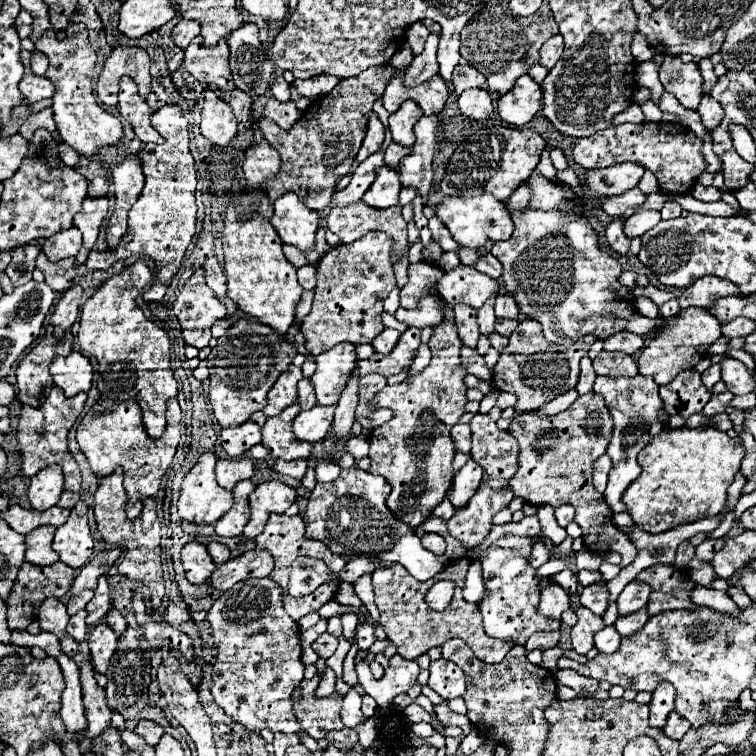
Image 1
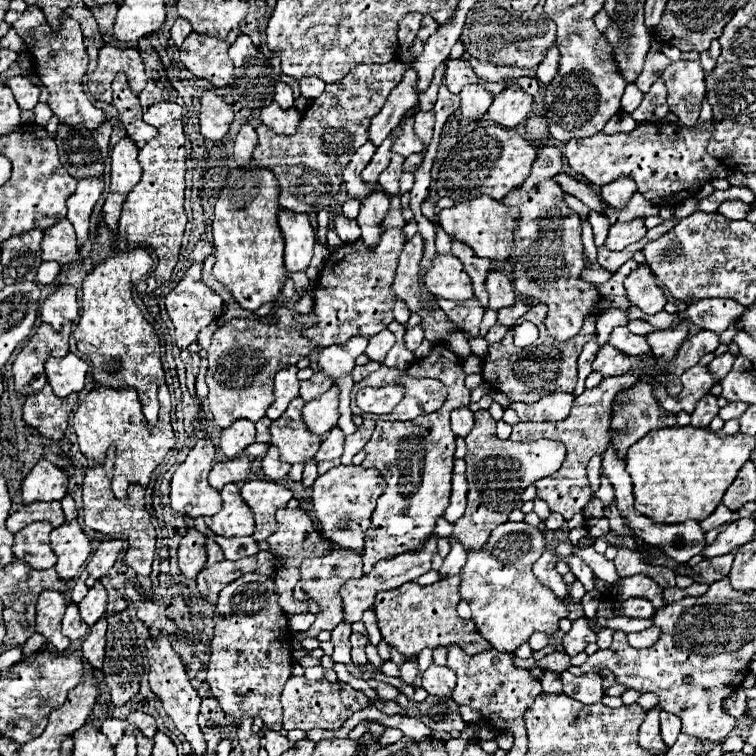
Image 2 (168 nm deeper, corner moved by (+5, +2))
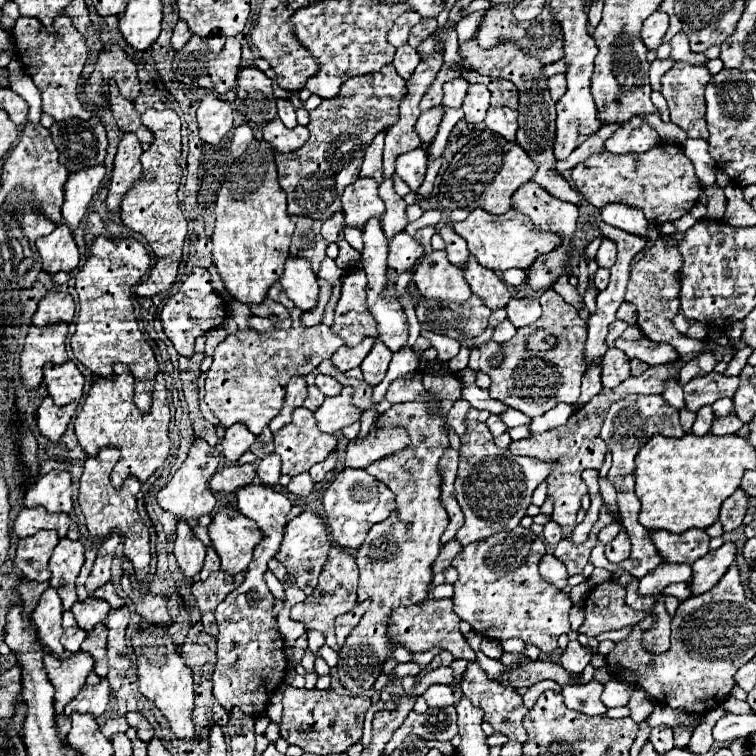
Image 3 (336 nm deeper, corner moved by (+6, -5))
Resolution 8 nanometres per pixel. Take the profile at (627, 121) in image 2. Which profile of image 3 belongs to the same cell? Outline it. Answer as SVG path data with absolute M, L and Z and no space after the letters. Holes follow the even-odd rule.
M632 116L628 122L620 124L616 132L606 140L606 150L612 154L648 152L662 140L658 132L644 120L644 116Z

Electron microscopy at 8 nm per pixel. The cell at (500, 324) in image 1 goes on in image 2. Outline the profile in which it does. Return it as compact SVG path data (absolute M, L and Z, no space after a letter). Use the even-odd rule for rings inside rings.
M519 299L515 305L497 311L497 323L501 321L501 325L513 327L513 325L519 321L519 317L523 317L523 315L529 311L529 307L531 307L529 301L521 301L521 299Z

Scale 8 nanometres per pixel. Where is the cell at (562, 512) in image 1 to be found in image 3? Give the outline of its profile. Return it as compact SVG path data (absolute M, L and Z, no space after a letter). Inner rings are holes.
M550 520L550 522L544 526L544 540L546 540L548 544L552 544L552 546L556 546L556 544L562 540L562 528L560 528L554 520Z

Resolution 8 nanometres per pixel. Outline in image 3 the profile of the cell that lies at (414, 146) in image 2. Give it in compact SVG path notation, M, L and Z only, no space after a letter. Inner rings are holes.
M416 148L412 152L406 152L396 160L396 174L410 186L414 194L418 194L424 174L426 174L426 152L424 148Z

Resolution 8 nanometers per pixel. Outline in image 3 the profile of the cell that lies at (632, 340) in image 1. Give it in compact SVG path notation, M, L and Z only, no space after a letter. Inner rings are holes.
M630 326L624 330L622 336L616 340L616 348L622 350L628 358L640 358L642 362L650 366L658 364L670 364L678 358L678 352L666 344L666 342L652 342L646 336L640 336L640 330L636 326Z

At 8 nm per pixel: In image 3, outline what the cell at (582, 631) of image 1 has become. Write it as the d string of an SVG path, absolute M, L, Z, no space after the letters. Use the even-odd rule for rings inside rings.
M572 640L572 642L568 644L568 648L564 650L560 664L562 664L566 670L574 672L574 674L582 674L582 670L584 670L586 664L590 662L590 658L592 658L592 648L590 648L590 646L584 648L578 640Z

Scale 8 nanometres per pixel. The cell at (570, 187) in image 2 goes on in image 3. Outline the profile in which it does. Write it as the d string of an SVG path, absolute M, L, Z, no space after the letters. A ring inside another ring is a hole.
M472 36L468 42L458 46L458 54L468 62L468 66L472 70L476 70L482 76L502 76L508 78L518 94L520 94L520 118L518 118L518 134L516 134L516 142L526 150L526 154L536 162L538 172L534 176L534 180L552 192L552 196L568 200L576 206L580 206L580 194L576 190L570 188L570 184L554 170L554 154L552 154L552 146L554 146L554 132L556 132L556 102L552 100L550 92L548 92L548 78L542 74L544 62L536 56L530 56L526 52L520 50L518 44L514 42L500 42L488 50L484 50L478 42L476 36Z

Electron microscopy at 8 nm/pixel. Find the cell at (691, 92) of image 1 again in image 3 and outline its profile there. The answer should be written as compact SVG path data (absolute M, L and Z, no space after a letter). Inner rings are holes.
M676 62L664 76L662 76L662 96L668 102L670 108L670 120L678 124L682 130L686 130L688 138L704 138L708 140L708 130L706 130L706 102L704 102L704 88L710 82L712 74L706 68L706 64L690 64L690 62Z

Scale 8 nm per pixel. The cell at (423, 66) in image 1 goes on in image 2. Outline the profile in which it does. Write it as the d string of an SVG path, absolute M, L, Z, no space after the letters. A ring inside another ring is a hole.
M409 63L403 79L399 81L397 89L389 93L387 103L383 109L373 117L371 129L369 129L369 139L375 145L381 145L381 141L391 133L391 129L401 121L407 109L417 105L417 71Z

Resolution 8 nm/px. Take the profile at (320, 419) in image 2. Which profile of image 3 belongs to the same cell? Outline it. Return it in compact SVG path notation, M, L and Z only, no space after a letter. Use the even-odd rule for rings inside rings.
M348 386L338 396L326 398L324 404L314 412L320 430L326 434L334 434L344 426L354 424L360 420L360 414L362 410L352 404L352 388Z

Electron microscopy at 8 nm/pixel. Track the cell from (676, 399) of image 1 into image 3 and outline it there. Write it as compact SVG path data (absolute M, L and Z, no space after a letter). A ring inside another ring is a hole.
M710 372L708 376L700 376L684 386L684 400L686 408L698 412L706 404L714 404L718 398L732 398L738 390L740 378L738 376L726 376L718 372Z

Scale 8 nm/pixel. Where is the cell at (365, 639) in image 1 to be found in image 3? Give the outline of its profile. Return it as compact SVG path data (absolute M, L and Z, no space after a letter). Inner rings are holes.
M424 374L424 390L432 396L432 400L438 402L440 406L440 414L432 414L428 412L428 402L424 398L416 398L414 402L408 404L394 404L388 411L380 415L382 420L377 420L373 424L373 428L378 426L404 426L412 438L412 444L404 450L398 452L396 456L388 456L388 460L380 460L372 466L366 468L368 474L372 474L374 478L378 478L380 482L384 482L394 494L396 494L396 502L398 502L398 510L392 512L392 516L380 524L374 524L364 540L364 544L358 548L356 554L356 564L358 564L358 572L360 572L360 586L358 586L358 602L362 600L370 600L370 608L366 610L366 614L362 616L360 624L348 634L348 638L344 640L344 646L340 650L340 660L338 660L338 678L340 684L350 690L350 694L362 694L364 690L370 690L376 682L376 678L380 676L380 668L386 662L388 654L390 654L390 646L394 646L394 642L388 638L388 624L390 624L390 612L398 606L414 606L414 604L422 604L428 598L428 586L432 582L432 564L440 554L440 536L444 532L444 528L448 526L448 514L444 512L444 506L440 504L440 474L438 474L438 462L440 456L444 454L444 448L448 446L448 436L444 430L444 420L446 420L446 412L452 408L452 404L460 398L460 380L456 376L430 376Z

